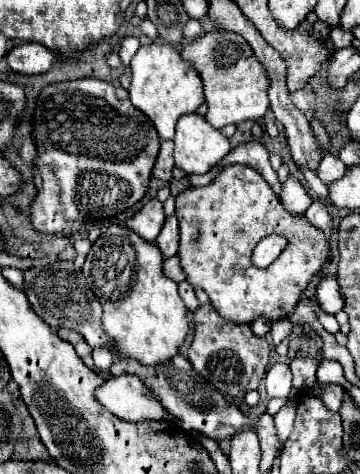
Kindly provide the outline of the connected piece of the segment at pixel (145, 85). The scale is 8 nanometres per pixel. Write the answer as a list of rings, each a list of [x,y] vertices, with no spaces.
[[[152,43],[138,49],[132,63],[132,85],[130,85],[130,101],[136,109],[140,109],[156,127],[162,141],[174,139],[176,121],[186,113],[196,113],[196,109],[204,103],[202,81],[196,69],[180,57],[180,53],[166,43]]]

